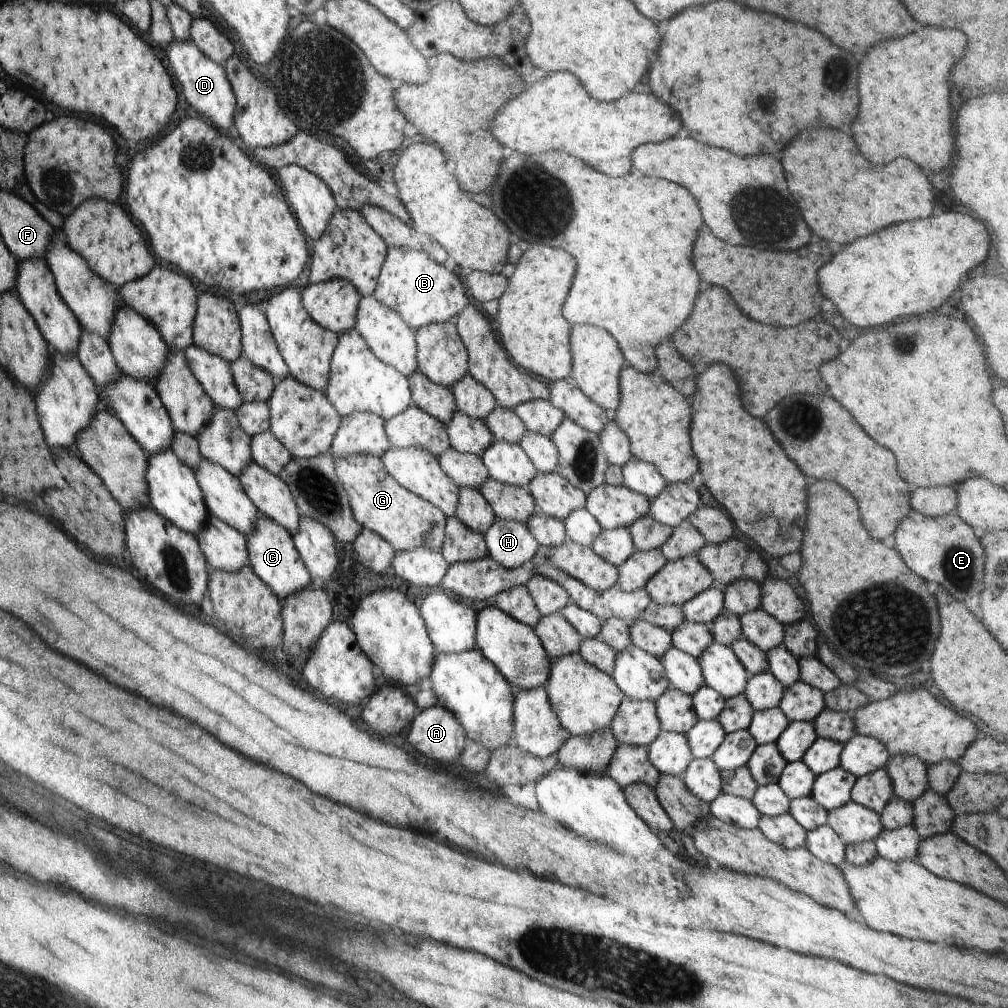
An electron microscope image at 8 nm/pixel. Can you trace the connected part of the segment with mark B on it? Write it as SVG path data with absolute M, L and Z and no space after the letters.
M387 247L387 255L373 292L374 298L395 310L414 331L425 324L454 320L470 302L457 271L448 270L429 254L404 247Z

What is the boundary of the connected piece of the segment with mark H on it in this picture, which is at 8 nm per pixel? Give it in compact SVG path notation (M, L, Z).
M496 518L484 535L489 556L507 569L532 560L540 546L527 525L511 520Z

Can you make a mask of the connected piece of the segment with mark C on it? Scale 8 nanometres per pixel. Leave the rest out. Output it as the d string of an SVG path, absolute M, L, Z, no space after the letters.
M259 513L254 528L247 536L247 551L248 563L253 571L280 600L312 584L310 573L294 546L292 534L286 530L286 527L262 513Z

